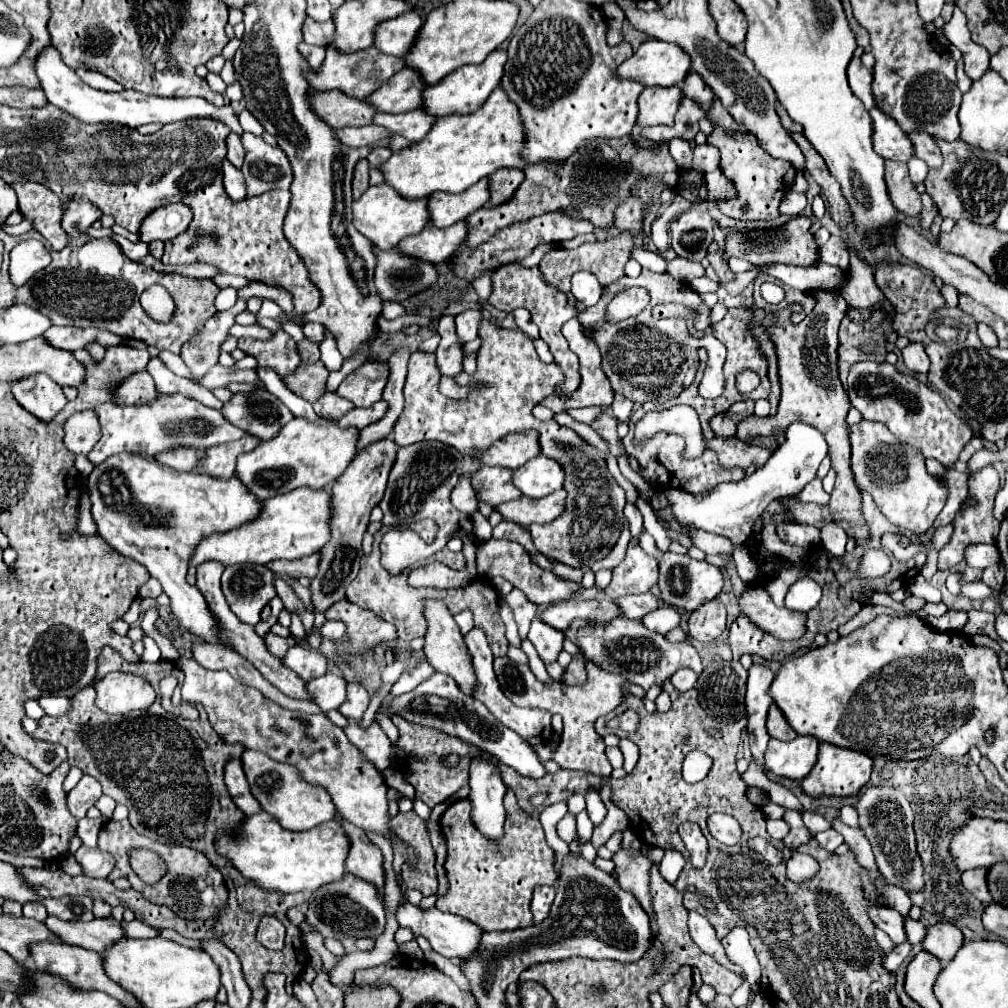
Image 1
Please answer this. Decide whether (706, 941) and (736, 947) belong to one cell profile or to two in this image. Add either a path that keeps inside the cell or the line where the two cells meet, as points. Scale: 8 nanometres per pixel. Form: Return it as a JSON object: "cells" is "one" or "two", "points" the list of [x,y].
{"cells":"two","points":[[721,941],[721,943],[723,943],[723,947],[725,947],[727,957],[732,962],[735,962],[737,965],[740,965],[743,968],[743,977]]}

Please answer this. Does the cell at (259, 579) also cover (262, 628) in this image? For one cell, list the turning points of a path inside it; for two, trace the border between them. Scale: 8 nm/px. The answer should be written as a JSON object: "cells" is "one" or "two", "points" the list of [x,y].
{"cells":"two","points":[[254,626],[259,622],[260,614],[263,611],[265,605],[267,605],[267,603],[272,602],[272,600],[274,598],[277,598],[278,596]]}

